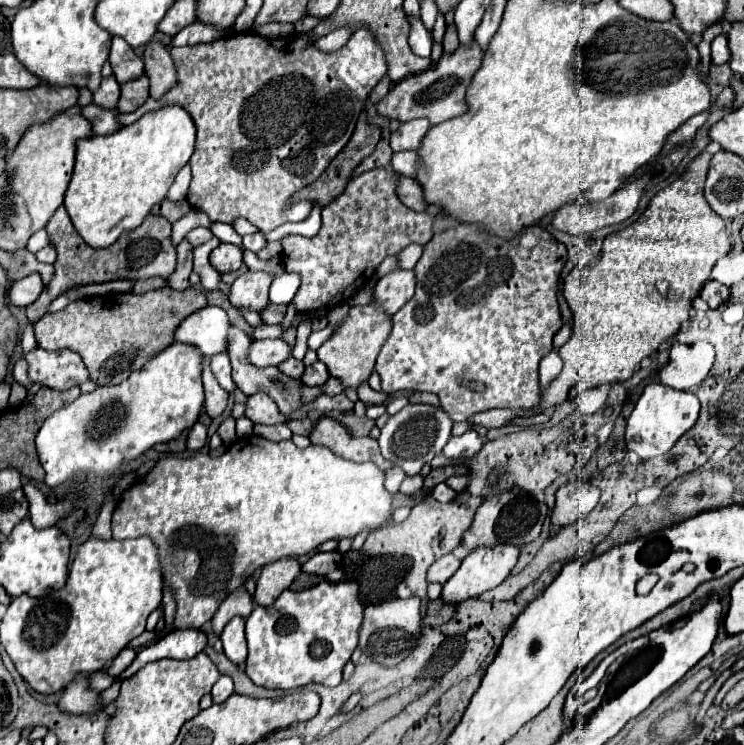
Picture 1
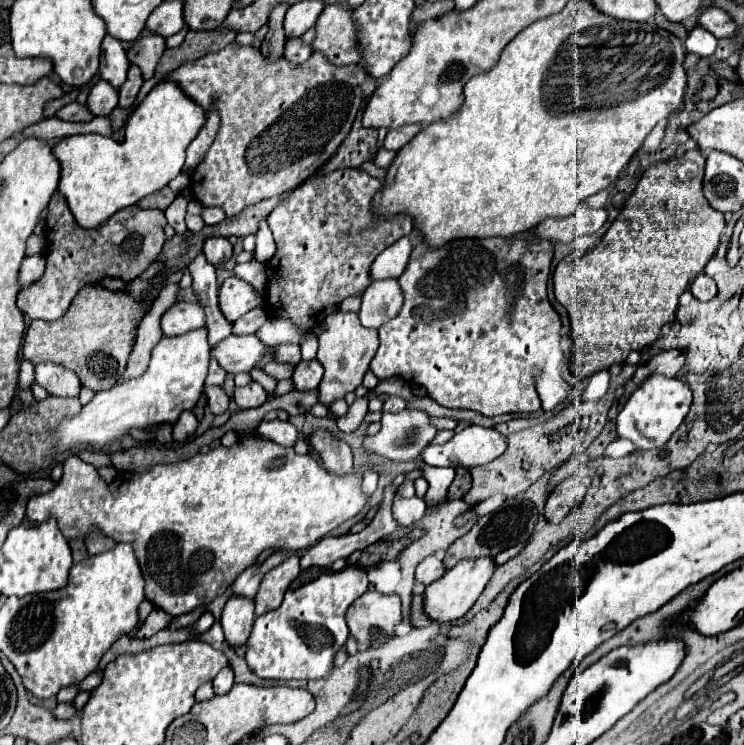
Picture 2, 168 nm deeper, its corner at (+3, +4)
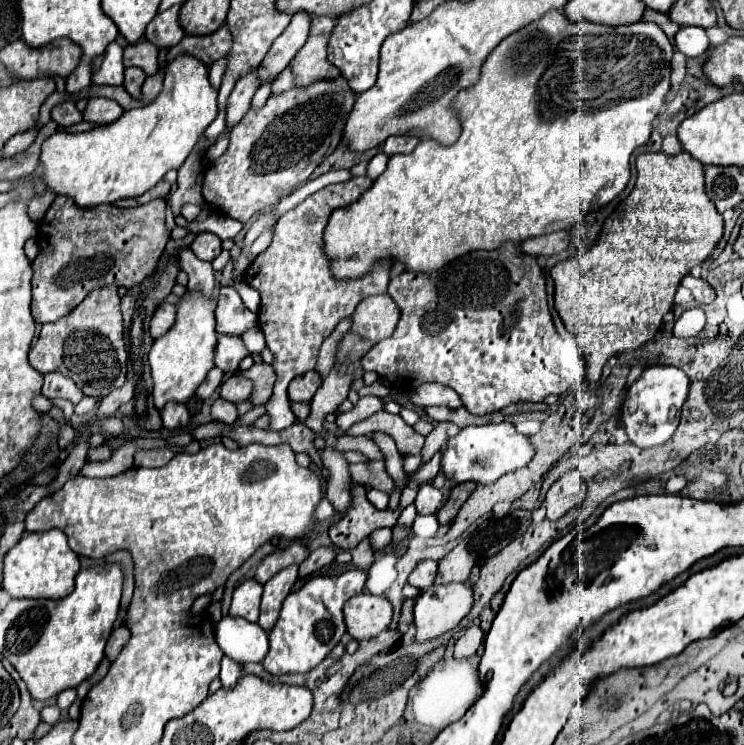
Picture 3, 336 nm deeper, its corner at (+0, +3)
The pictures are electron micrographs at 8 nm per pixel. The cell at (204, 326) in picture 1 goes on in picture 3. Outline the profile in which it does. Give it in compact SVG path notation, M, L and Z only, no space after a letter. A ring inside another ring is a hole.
M160 303L160 307L154 311L152 315L152 323L150 323L150 335L152 339L162 337L174 323L176 317L176 307L170 303Z

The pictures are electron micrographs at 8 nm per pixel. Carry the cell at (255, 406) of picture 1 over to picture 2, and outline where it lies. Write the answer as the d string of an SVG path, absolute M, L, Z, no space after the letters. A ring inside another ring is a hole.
M249 382L243 388L235 388L233 398L235 398L237 406L243 410L245 408L257 408L267 400L267 392L257 382Z

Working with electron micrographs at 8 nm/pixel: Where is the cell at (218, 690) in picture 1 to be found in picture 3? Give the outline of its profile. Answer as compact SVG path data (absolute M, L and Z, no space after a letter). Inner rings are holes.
M224 657L224 659L222 659L222 671L220 671L222 687L224 687L224 689L232 689L240 677L242 677L242 665L236 663L236 661L230 659L230 657Z

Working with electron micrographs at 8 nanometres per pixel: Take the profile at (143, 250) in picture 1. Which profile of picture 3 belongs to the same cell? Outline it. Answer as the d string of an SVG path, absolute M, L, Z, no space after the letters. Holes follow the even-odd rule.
M58 195L46 215L38 221L38 255L32 263L34 277L32 277L32 317L36 323L52 323L60 317L68 315L92 289L106 287L114 283L118 287L132 289L136 283L142 283L144 277L156 271L156 263L168 243L166 231L166 201L152 199L134 209L118 209L114 205L100 205L100 207L78 207L70 197Z

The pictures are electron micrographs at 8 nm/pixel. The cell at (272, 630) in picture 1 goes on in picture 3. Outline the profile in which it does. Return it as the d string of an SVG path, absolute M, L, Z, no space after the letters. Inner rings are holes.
M354 569L338 577L312 577L304 583L302 589L292 591L282 605L282 613L274 629L268 633L270 651L262 661L262 665L274 675L312 671L316 663L320 663L346 633L342 607L350 597L364 591L366 577L368 577L366 571Z

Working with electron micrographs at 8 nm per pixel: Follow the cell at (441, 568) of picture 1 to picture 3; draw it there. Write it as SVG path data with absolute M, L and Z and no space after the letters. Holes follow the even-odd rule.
M420 561L416 565L416 569L410 573L410 579L408 583L420 591L428 589L432 583L434 583L434 577L436 577L436 569L438 569L438 563L436 561Z

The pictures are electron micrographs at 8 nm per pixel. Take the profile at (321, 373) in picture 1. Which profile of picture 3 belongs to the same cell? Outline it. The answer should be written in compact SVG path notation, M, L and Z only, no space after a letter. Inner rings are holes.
M308 371L304 375L298 375L288 385L288 399L290 401L300 401L300 403L310 403L314 393L318 391L320 383L322 383L322 379L316 371Z

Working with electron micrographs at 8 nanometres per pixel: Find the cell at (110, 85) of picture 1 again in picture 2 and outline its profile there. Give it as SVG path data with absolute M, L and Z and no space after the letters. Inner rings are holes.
M99 80L89 92L87 106L89 106L89 110L93 110L95 116L109 116L113 112L113 108L117 106L117 100L119 100L117 90L109 82Z

